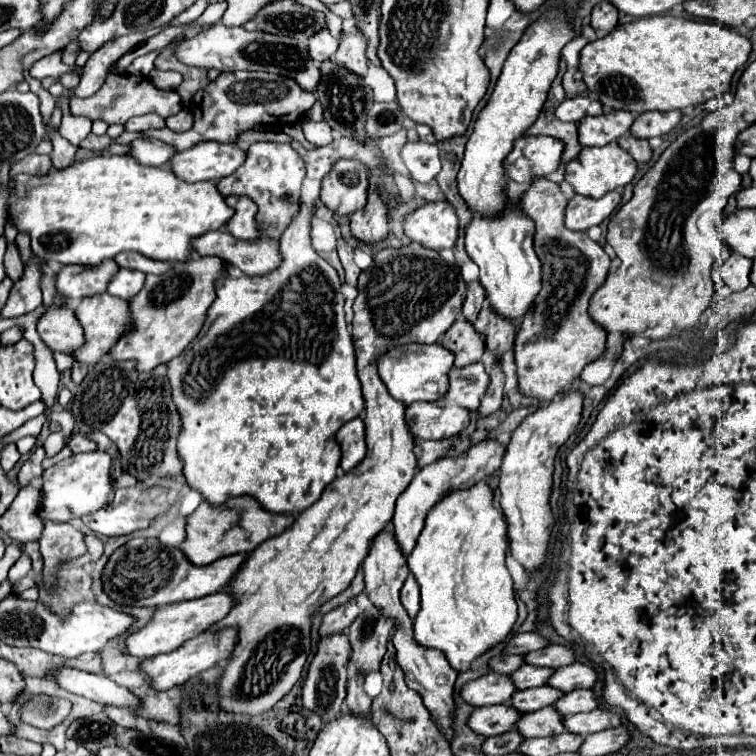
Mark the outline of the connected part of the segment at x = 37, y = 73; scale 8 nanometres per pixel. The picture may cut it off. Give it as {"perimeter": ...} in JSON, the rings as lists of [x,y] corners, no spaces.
{"perimeter":[[[58,50],[58,52],[54,52],[54,54],[50,54],[50,56],[46,56],[46,58],[38,60],[38,62],[34,62],[34,66],[30,68],[30,74],[32,74],[34,78],[42,80],[42,78],[46,78],[46,76],[56,76],[56,78],[58,78],[58,76],[70,72],[72,68],[62,62],[62,52],[64,52],[64,50]]]}

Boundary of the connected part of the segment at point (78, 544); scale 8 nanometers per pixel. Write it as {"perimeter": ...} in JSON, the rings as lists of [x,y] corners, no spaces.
{"perimeter":[[[44,522],[44,532],[40,542],[40,552],[44,558],[44,582],[54,584],[54,574],[58,572],[58,562],[82,556],[86,552],[84,536],[70,524]]]}

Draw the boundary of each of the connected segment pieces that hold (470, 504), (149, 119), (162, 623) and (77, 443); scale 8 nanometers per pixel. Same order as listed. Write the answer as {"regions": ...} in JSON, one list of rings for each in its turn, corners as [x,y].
{"regions":[[[[480,480],[472,488],[456,490],[448,494],[430,510],[426,526],[418,538],[416,548],[408,556],[408,566],[420,584],[420,612],[414,622],[414,638],[420,646],[442,650],[456,672],[470,670],[470,664],[494,648],[500,642],[506,642],[514,622],[518,618],[518,604],[514,596],[512,576],[506,566],[508,550],[508,526],[506,516],[494,506],[494,494],[490,486]]],[[[144,114],[144,116],[136,116],[132,120],[128,120],[126,130],[128,132],[140,132],[140,130],[154,130],[154,128],[166,128],[164,118],[156,116],[156,114]]],[[[216,592],[198,600],[186,600],[186,602],[178,602],[178,604],[170,604],[170,606],[162,606],[154,612],[152,620],[142,626],[140,630],[132,632],[126,638],[124,644],[124,654],[128,656],[136,656],[136,658],[150,658],[154,654],[164,654],[164,652],[172,652],[174,648],[178,648],[182,642],[202,634],[204,630],[208,630],[214,622],[218,622],[220,618],[224,618],[224,614],[232,608],[232,600],[228,592]]],[[[80,432],[72,434],[72,438],[70,438],[68,446],[70,446],[70,450],[72,450],[74,454],[82,454],[82,452],[94,452],[94,450],[96,450],[96,442],[94,442],[94,440],[90,440],[88,436],[80,434]]]]}

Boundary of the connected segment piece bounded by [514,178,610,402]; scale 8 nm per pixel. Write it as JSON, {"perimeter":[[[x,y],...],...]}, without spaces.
{"perimeter":[[[534,178],[530,188],[522,194],[518,202],[520,210],[536,224],[534,248],[542,262],[542,290],[534,300],[534,310],[530,310],[526,318],[522,320],[522,326],[514,344],[518,388],[524,396],[534,396],[544,402],[550,402],[554,396],[558,396],[570,382],[578,378],[580,370],[586,364],[594,362],[606,350],[604,348],[606,330],[598,326],[596,322],[592,322],[592,318],[588,316],[588,300],[606,280],[610,270],[610,256],[602,250],[600,244],[590,240],[586,232],[572,232],[564,226],[566,204],[568,204],[568,198],[562,194],[560,186],[550,182],[548,178]]]}

